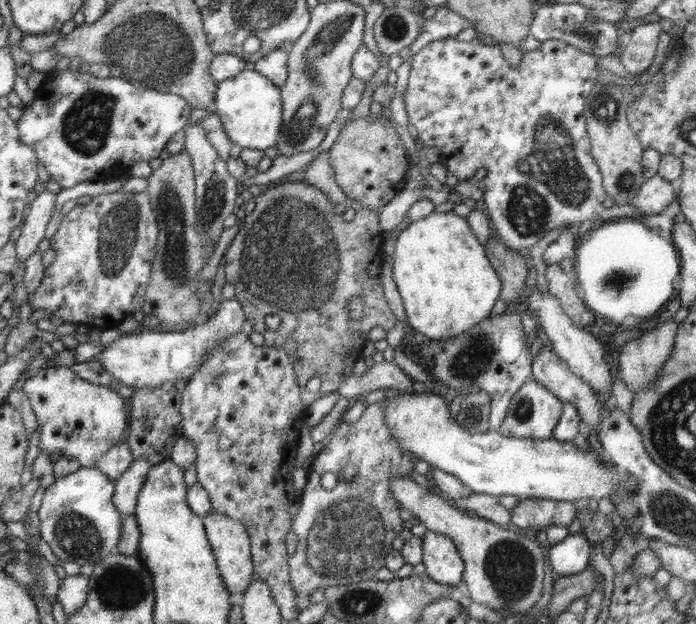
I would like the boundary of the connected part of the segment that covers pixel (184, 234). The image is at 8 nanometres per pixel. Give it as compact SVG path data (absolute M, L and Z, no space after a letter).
M180 152L163 160L162 166L147 178L146 191L157 218L159 235L150 285L144 293L141 309L145 315L158 316L161 322L170 326L186 325L193 321L199 324L206 315L200 309L201 298L195 296L199 284L197 276L212 255L216 240L205 238L205 234L197 230L195 174L188 152Z

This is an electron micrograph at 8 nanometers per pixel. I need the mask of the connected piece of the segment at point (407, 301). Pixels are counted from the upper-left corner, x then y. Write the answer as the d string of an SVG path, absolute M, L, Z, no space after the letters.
M432 210L426 218L410 223L408 227L402 229L395 243L392 276L397 285L398 293L400 293L400 297L402 297L402 305L405 308L404 311L407 316L407 321L415 332L420 332L420 334L424 334L424 336L428 336L430 339L447 339L461 332L468 331L472 325L478 324L478 322L490 315L494 303L499 299L503 285L500 278L498 278L497 272L492 268L491 260L487 257L486 251L486 248L482 246L480 241L472 234L467 219L456 215L452 211L439 213Z

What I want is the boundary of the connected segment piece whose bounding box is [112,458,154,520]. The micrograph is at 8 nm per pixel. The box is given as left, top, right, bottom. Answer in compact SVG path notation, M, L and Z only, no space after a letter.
M141 458L134 462L116 480L114 486L114 496L112 503L120 513L122 520L135 513L138 494L142 489L142 483L146 480L146 475L154 466L149 458Z

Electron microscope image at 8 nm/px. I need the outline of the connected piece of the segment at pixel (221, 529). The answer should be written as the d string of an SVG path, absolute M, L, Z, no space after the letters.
M213 509L202 520L212 553L216 557L218 573L223 584L226 585L226 590L230 594L243 593L248 585L254 581L254 564L252 563L250 537L246 533L246 527L240 521L234 521L230 517L216 513L216 510Z

